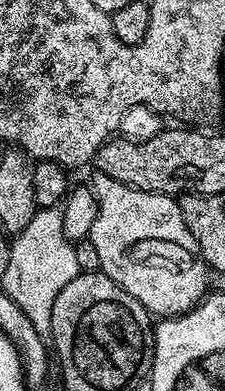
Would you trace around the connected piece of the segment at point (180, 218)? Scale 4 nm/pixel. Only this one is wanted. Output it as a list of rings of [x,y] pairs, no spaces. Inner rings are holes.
[[[95,173],[92,191],[98,202],[95,223],[88,240],[96,248],[101,273],[107,274],[124,292],[140,300],[143,308],[154,316],[177,316],[194,309],[205,297],[208,267],[199,252],[192,232],[188,231],[182,207],[171,195],[153,194],[126,186],[112,176]]]

